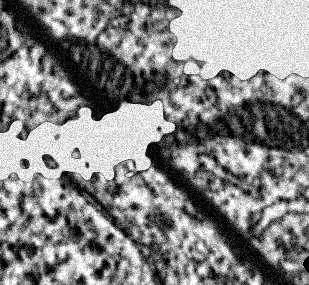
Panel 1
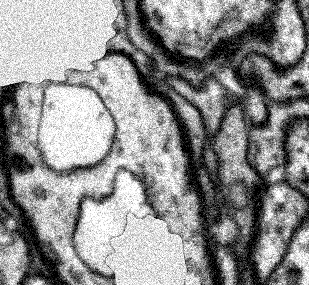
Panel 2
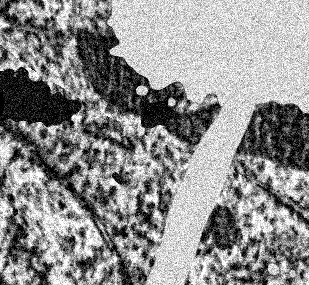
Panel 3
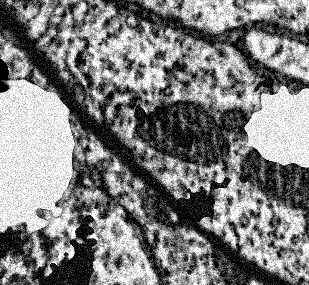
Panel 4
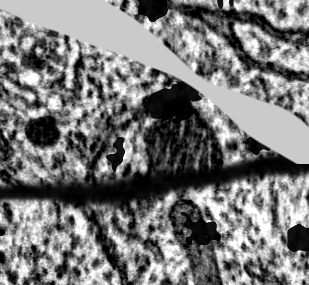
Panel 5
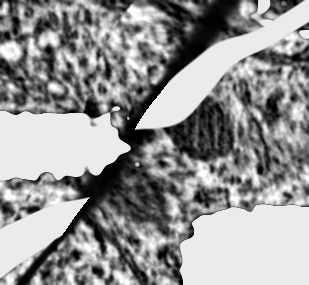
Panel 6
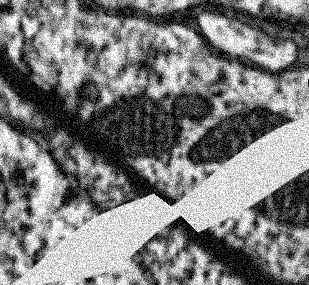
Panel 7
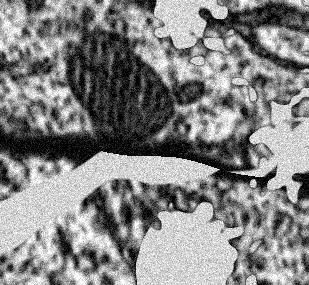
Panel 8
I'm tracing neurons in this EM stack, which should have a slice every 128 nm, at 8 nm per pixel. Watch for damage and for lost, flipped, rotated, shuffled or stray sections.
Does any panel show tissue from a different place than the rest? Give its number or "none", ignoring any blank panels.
2

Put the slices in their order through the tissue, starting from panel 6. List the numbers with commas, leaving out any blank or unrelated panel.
6, 5, 4, 7, 3, 1, 8

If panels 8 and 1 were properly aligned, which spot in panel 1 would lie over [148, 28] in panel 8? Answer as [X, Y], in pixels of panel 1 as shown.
[120, 20]

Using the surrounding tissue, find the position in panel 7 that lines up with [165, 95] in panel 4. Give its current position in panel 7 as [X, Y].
[129, 101]

